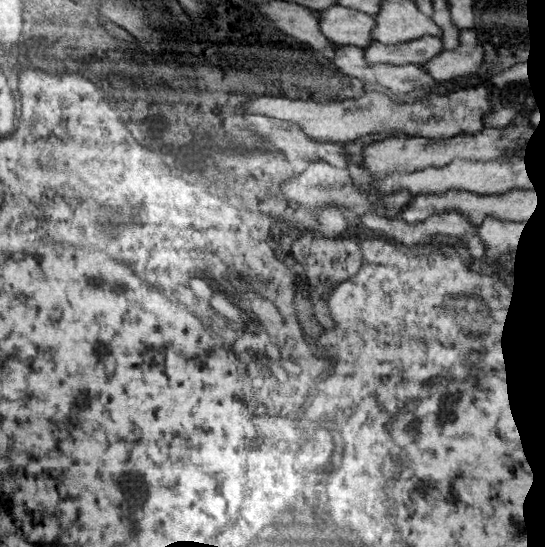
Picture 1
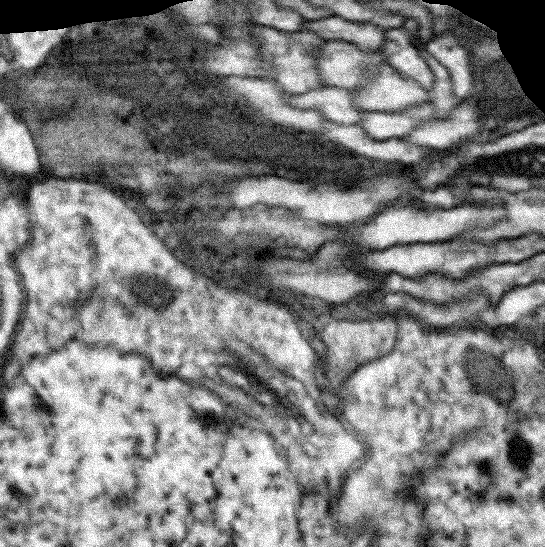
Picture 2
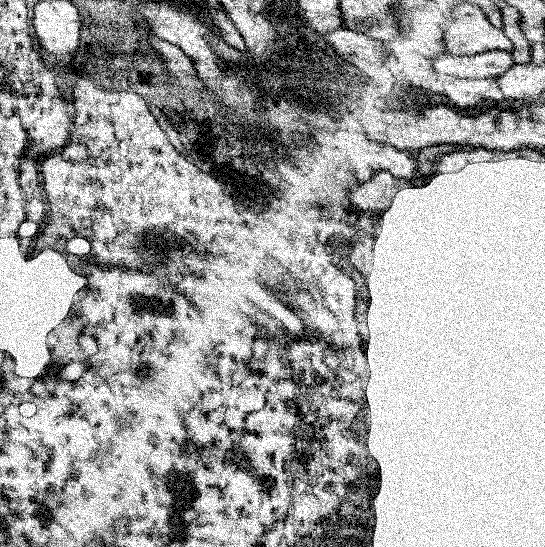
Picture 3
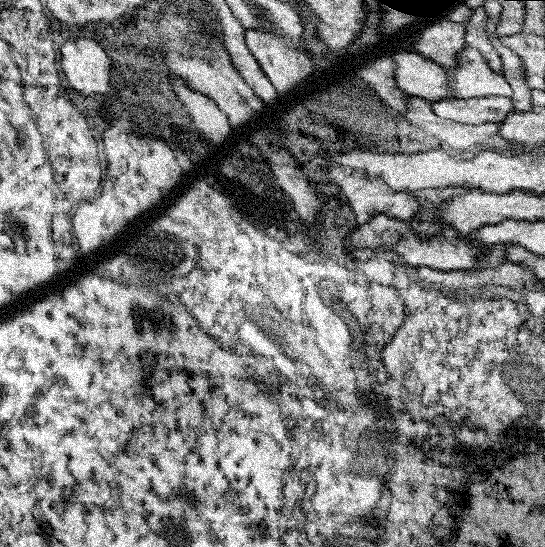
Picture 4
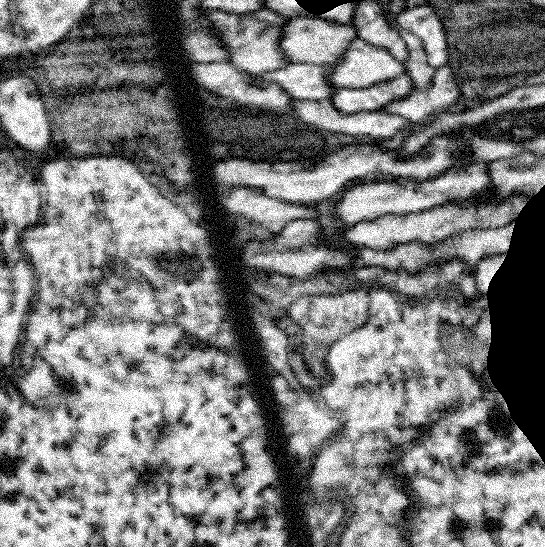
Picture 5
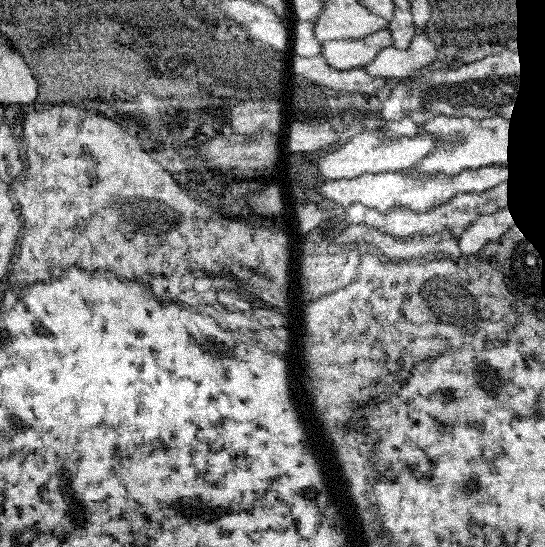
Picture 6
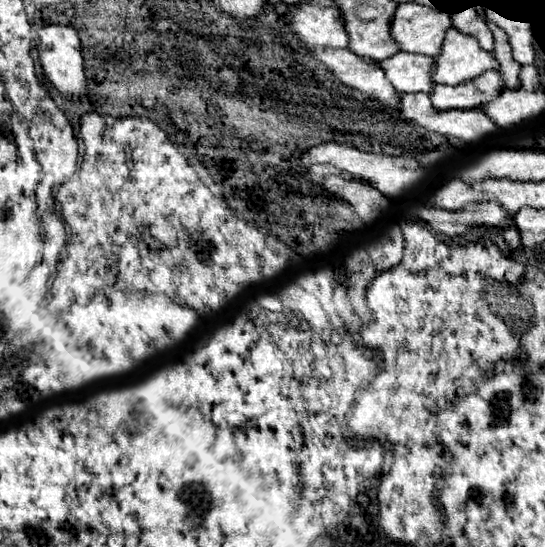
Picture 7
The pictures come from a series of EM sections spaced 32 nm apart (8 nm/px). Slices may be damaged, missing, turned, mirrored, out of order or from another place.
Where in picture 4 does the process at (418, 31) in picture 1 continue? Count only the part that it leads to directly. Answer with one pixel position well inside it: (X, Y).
(474, 79)

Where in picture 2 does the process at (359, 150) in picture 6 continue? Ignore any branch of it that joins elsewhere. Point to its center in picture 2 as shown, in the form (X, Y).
(398, 226)

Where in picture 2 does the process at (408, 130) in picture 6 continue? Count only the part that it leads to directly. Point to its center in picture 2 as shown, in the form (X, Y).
(333, 206)

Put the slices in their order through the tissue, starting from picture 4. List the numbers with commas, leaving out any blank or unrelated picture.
4, 3, 1, 7, 5, 2, 6

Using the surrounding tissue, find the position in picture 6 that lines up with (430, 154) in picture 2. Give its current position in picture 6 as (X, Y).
(394, 83)

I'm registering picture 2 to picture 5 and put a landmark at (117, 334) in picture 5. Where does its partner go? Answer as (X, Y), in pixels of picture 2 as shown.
(94, 358)

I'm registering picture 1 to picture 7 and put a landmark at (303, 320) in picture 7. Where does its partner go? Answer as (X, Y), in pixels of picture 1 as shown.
(259, 325)

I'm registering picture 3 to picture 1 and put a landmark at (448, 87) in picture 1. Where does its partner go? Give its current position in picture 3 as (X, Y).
(514, 101)

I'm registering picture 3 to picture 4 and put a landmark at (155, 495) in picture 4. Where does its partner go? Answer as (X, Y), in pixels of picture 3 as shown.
(160, 450)

